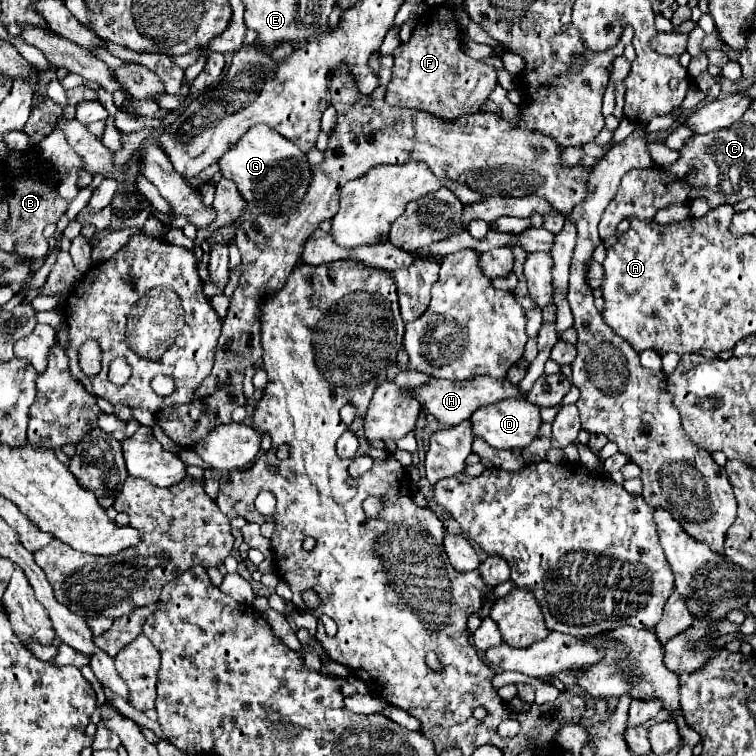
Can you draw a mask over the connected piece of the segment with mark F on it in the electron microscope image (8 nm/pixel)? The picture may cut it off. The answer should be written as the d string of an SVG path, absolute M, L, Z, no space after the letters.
M448 5L432 7L428 13L420 15L408 43L402 43L392 55L392 83L386 87L384 97L388 105L426 109L436 117L456 119L464 113L478 111L498 85L494 67L464 53L460 25Z

